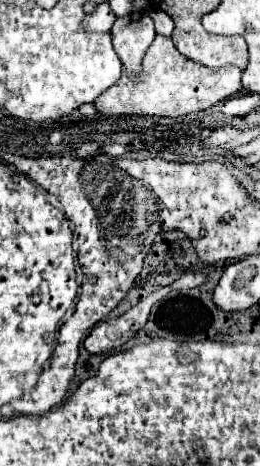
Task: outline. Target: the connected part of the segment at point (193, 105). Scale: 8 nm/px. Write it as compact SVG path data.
M157 36L153 44L149 46L147 54L143 56L143 68L141 68L143 80L133 84L127 74L123 72L123 78L111 86L107 92L97 98L95 106L99 114L105 116L121 116L121 114L157 114L157 116L169 116L169 118L179 118L187 116L191 112L199 112L205 108L215 106L217 102L243 94L243 84L241 84L241 74L243 70L239 66L223 66L219 70L211 70L207 66L201 66L199 62L191 62L185 58L171 38L167 36Z

